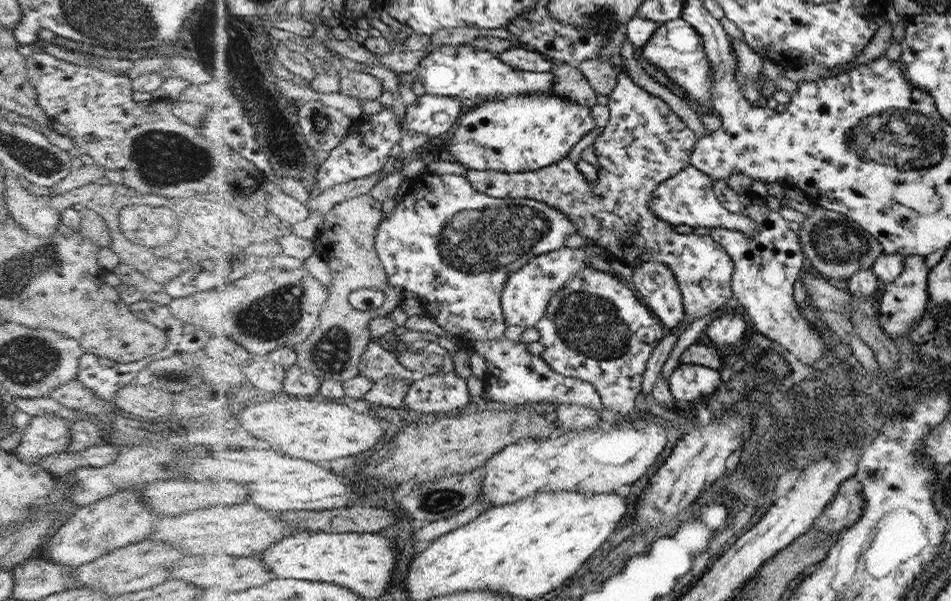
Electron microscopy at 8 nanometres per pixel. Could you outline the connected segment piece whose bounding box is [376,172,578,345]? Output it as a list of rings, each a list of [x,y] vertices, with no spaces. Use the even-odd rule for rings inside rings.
[[[426,172],[418,178],[416,186],[423,188],[414,188],[378,229],[376,248],[387,268],[389,282],[416,293],[428,316],[464,338],[467,344],[503,340],[508,324],[503,315],[502,292],[510,273],[532,258],[564,248],[567,237],[578,234],[576,227],[567,214],[534,199],[492,198],[480,194],[464,176]]]

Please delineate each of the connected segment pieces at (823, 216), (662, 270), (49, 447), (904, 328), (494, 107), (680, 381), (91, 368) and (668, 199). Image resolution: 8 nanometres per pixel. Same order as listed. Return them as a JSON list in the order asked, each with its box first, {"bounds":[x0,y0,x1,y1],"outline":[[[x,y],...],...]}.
[{"bounds":[796,206,883,286],"outline":[[[816,206],[811,208],[814,208],[814,211],[806,215],[806,221],[796,228],[800,230],[804,254],[807,254],[808,260],[812,262],[814,271],[822,277],[842,286],[859,270],[871,268],[883,253],[882,245],[851,218],[833,210]]]},{"bounds":[631,264,686,328],"outline":[[[639,264],[633,269],[631,284],[664,326],[676,328],[684,321],[686,308],[683,307],[682,291],[678,279],[665,264]]]},{"bounds":[13,413,70,463],"outline":[[[52,413],[32,417],[13,450],[20,462],[39,463],[42,456],[66,451],[70,442],[70,422]]]},{"bounds":[877,255,929,341],"outline":[[[910,255],[904,257],[903,272],[892,283],[885,285],[882,291],[882,300],[878,302],[879,315],[877,316],[879,327],[885,332],[885,337],[898,341],[905,334],[908,334],[912,327],[920,322],[926,305],[929,301],[927,291],[927,280],[929,275],[929,267],[926,266],[922,255]]]},{"bounds":[447,90,594,173],"outline":[[[553,90],[509,96],[504,100],[477,102],[466,111],[457,130],[448,142],[447,156],[462,162],[472,171],[497,171],[520,173],[536,171],[567,159],[568,153],[586,134],[594,130],[594,119],[590,116],[591,109],[587,106],[570,102]]]},{"bounds":[667,362,720,405],"outline":[[[682,362],[670,375],[667,383],[671,395],[678,403],[692,405],[704,396],[710,396],[718,388],[720,374],[712,367]]]},{"bounds":[77,353,154,401],"outline":[[[84,353],[78,363],[77,379],[96,396],[110,401],[120,388],[130,383],[152,360],[154,356],[146,356],[129,363],[117,363],[100,355]]]},{"bounds":[648,166,758,237],"outline":[[[690,166],[684,171],[674,175],[672,179],[664,181],[660,187],[656,187],[652,193],[652,199],[648,203],[648,208],[652,209],[661,219],[670,226],[689,226],[695,228],[716,229],[722,227],[730,231],[742,232],[748,237],[756,237],[758,226],[747,216],[729,211],[716,198],[713,181],[704,174],[703,171]]]}]

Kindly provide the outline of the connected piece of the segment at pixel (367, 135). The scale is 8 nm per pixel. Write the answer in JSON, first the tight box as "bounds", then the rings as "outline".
{"bounds":[318,110,404,191],"outline":[[[391,110],[363,117],[361,122],[354,123],[349,136],[330,152],[327,160],[323,161],[318,174],[320,189],[322,191],[332,189],[385,171],[394,162],[392,150],[400,143],[404,133],[402,124],[400,116]]]}

